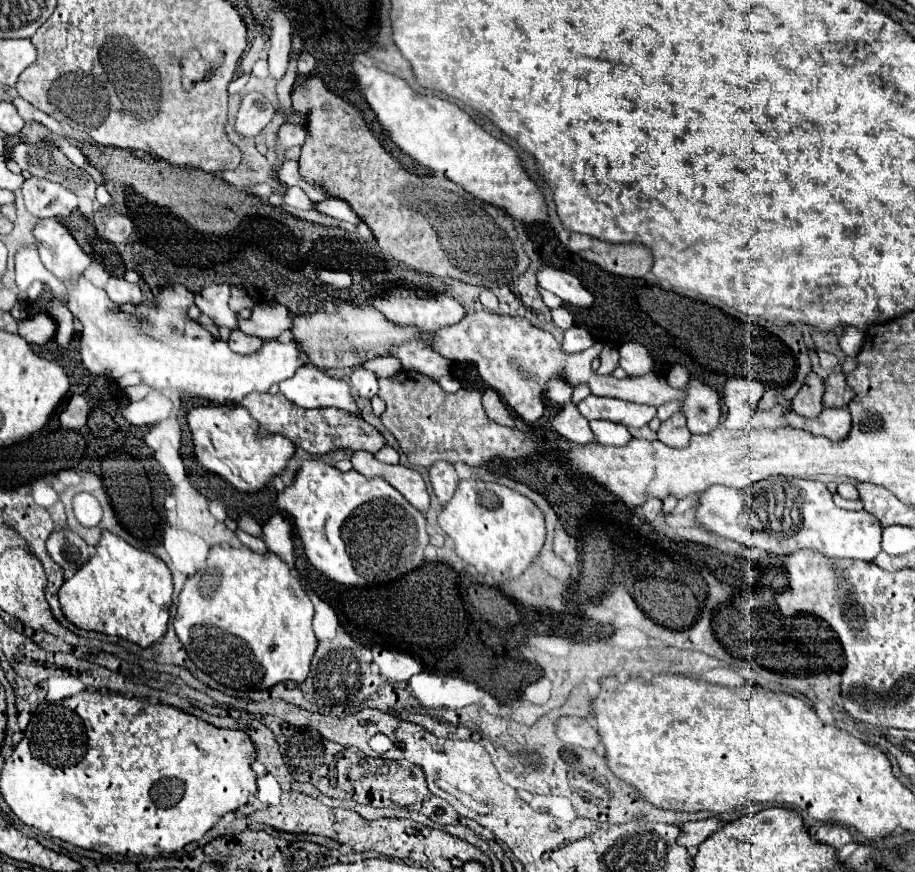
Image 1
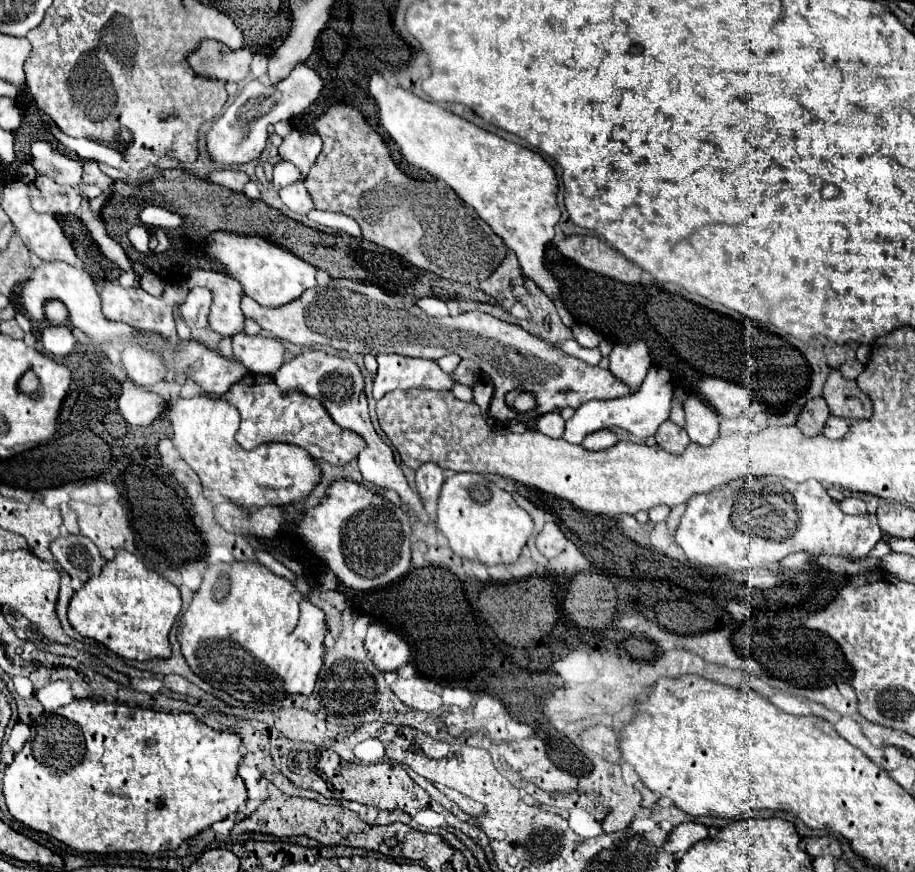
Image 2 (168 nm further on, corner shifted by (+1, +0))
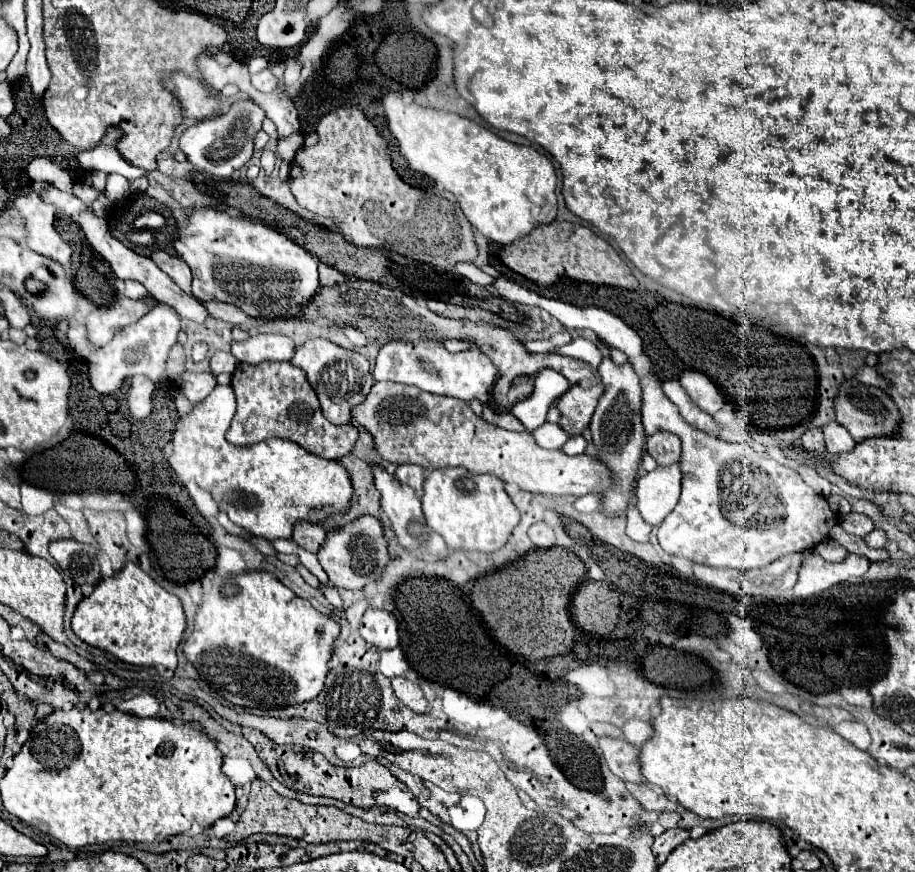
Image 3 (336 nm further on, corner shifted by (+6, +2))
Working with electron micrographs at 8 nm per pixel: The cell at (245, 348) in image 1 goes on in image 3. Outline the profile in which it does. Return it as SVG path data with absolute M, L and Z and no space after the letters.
M258 334L244 342L232 342L232 354L238 362L248 364L258 364L264 360L290 360L294 350L294 340L280 334Z

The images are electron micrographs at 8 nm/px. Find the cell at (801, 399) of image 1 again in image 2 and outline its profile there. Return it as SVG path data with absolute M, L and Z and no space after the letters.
M817 398L817 400L809 400L809 404L801 406L801 410L797 412L797 428L805 434L805 436L817 436L821 434L825 420L829 418L829 408L825 398Z

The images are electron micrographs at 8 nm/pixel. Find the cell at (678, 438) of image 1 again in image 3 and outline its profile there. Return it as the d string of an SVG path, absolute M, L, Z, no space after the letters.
M656 432L648 438L648 454L658 462L658 466L676 464L680 458L680 438L670 432Z

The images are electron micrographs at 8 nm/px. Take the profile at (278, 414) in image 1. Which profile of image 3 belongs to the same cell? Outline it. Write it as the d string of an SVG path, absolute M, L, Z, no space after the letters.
M268 360L260 362L258 366L250 366L246 362L238 364L232 376L232 388L238 402L232 426L226 432L226 440L232 444L248 446L276 436L288 438L326 460L340 460L352 450L358 438L358 430L354 426L334 426L324 418L316 392L308 384L304 370L290 366L290 362Z

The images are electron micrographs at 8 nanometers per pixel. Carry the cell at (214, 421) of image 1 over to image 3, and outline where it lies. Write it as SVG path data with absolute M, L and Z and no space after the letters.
M216 386L204 402L196 404L194 410L180 420L174 432L174 451L171 455L166 455L166 458L182 482L194 482L200 488L208 490L216 500L218 508L224 510L234 524L250 530L254 536L262 536L268 540L290 538L296 522L320 524L328 516L348 512L348 508L352 506L354 488L348 470L340 462L314 456L292 440L268 438L252 446L230 444L224 438L224 434L230 426L234 410L236 410L234 390L230 386Z

